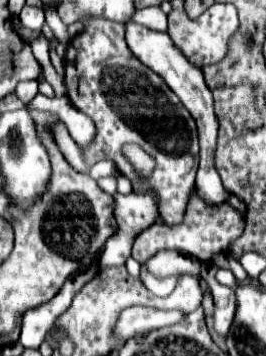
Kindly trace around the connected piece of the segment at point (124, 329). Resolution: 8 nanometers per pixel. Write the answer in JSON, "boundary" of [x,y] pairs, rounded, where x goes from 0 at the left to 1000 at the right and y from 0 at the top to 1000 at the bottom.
{"boundary":[[[492,860],[462,871],[440,916],[432,916],[432,944],[447,949],[500,949],[523,933],[545,927],[590,927],[613,916],[650,916],[688,893],[688,876],[650,871],[650,876],[613,876],[583,865],[538,865],[538,860]]]}

